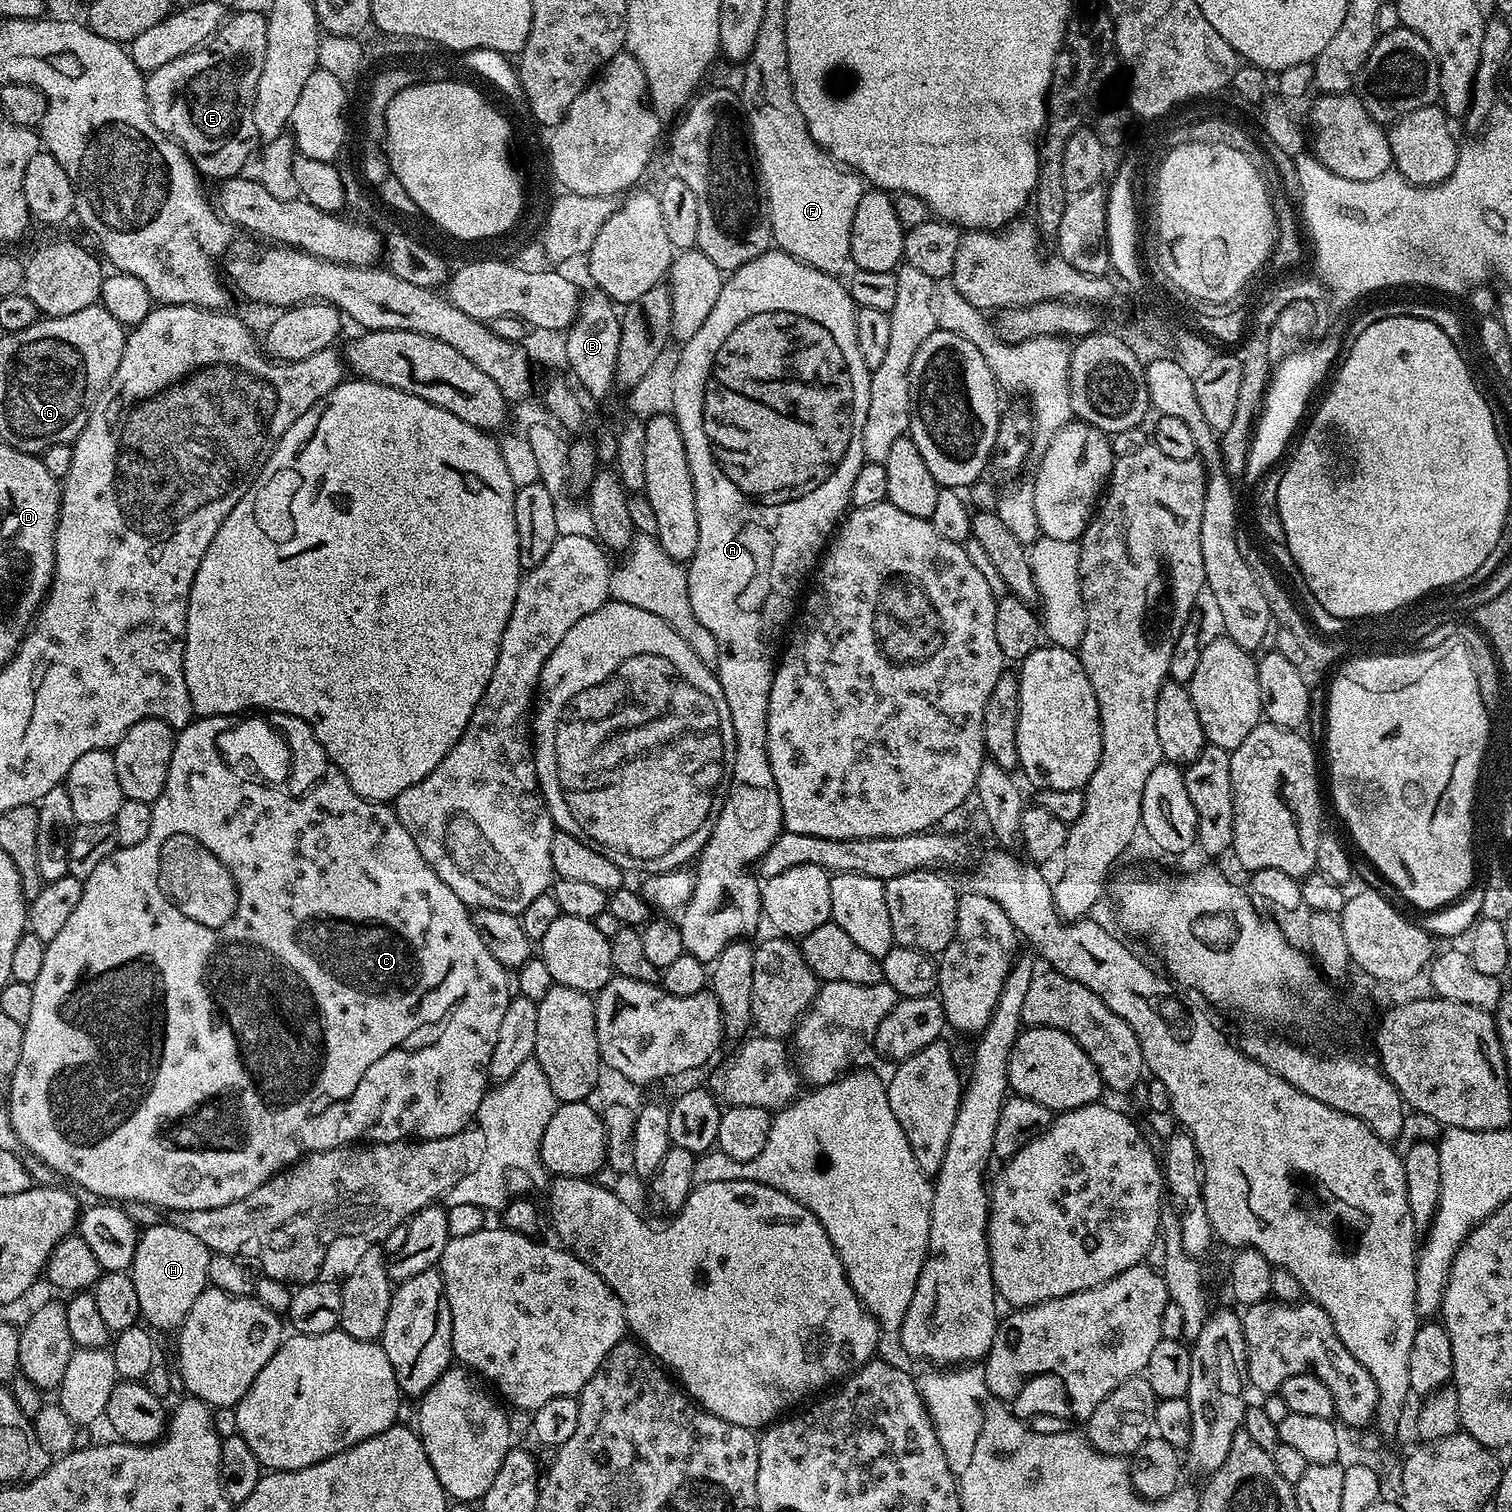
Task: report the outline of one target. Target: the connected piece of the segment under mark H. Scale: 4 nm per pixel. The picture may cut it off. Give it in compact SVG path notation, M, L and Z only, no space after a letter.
M165 1222L152 1224L139 1233L130 1275L134 1290L138 1290L140 1315L149 1329L157 1333L179 1329L186 1314L190 1314L190 1306L194 1306L194 1298L209 1287L208 1267L212 1255L206 1245L186 1230Z

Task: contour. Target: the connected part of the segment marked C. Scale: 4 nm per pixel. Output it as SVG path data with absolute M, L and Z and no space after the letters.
M206 716L193 719L192 723L176 732L176 745L170 758L170 770L166 774L166 786L152 804L150 834L146 834L146 838L142 838L138 846L117 847L110 854L110 858L105 858L96 867L94 874L90 874L90 878L84 881L82 899L78 901L78 906L74 906L74 911L70 913L66 926L62 926L58 938L47 941L42 971L31 984L34 1003L30 1006L30 1022L23 1025L22 1058L12 1071L6 1086L10 1122L13 1123L21 1149L33 1152L46 1167L53 1168L60 1176L69 1176L78 1187L93 1192L96 1198L104 1202L137 1200L140 1204L153 1204L160 1210L210 1210L211 1207L226 1206L227 1203L245 1198L277 1172L291 1167L312 1152L330 1151L331 1148L352 1146L357 1142L407 1141L409 1138L417 1141L441 1139L460 1132L473 1123L478 1106L490 1087L488 1063L494 1052L494 1044L498 1042L502 1017L513 997L510 990L506 990L509 969L503 968L498 958L494 958L494 954L486 950L482 938L478 938L470 909L461 902L458 894L454 894L454 890L450 890L450 886L446 886L446 882L442 882L442 878L438 878L438 874L434 874L426 858L422 858L418 846L414 846L414 838L404 834L404 827L396 819L395 811L390 810L389 805L384 802L365 802L335 766L329 767L324 779L302 796L293 796L272 786L252 789L250 785L244 784L243 778L232 773L235 771L220 757L220 751L216 749L218 734L222 734L222 730L230 730L230 726L234 726L236 721L236 716Z

